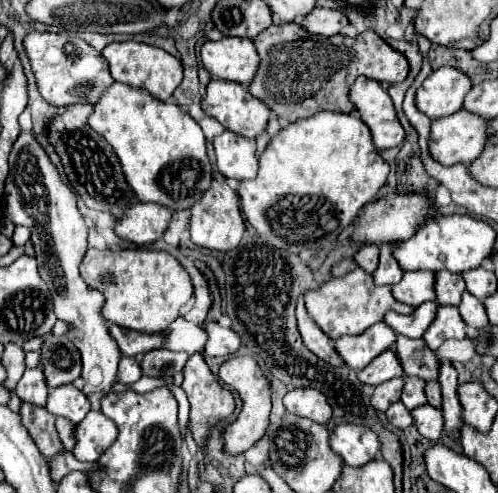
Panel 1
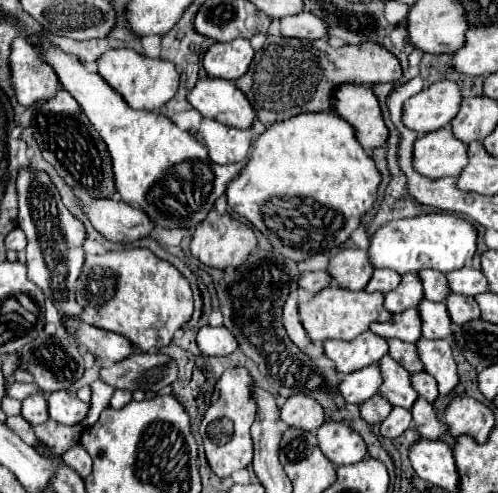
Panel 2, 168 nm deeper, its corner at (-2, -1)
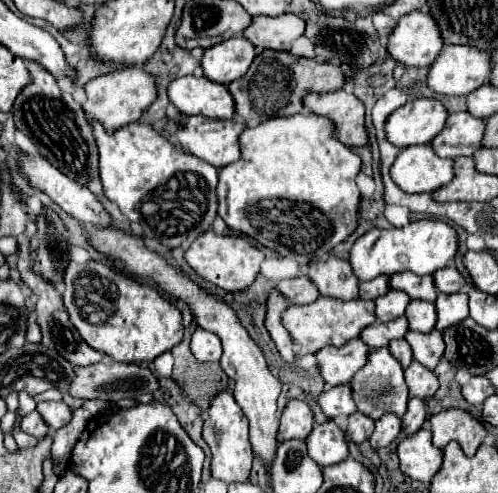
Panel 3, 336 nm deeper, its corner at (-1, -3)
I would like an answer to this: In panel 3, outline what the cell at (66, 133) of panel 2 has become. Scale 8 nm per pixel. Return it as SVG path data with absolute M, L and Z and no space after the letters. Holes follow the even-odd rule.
M26 61L30 71L30 83L18 93L14 101L14 123L16 129L24 131L40 155L44 155L54 167L64 171L64 175L76 181L90 181L98 177L98 147L92 133L92 127L82 111L82 107L74 101L72 93L64 93L58 81L38 63Z

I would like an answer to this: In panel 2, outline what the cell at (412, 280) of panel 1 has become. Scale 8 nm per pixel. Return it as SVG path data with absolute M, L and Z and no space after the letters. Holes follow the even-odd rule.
M405 273L397 289L385 295L385 307L391 313L401 313L409 307L419 307L423 299L423 285L415 273Z

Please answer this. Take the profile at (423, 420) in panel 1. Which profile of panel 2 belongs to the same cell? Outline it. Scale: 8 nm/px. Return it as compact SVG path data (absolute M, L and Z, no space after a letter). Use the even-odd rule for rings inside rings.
M419 397L411 409L413 413L413 425L415 431L423 437L423 439L441 439L447 431L447 425L437 417L437 413L433 411L433 405L427 403L423 397Z

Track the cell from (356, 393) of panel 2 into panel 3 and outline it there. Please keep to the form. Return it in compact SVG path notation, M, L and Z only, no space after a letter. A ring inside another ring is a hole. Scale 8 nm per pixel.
M338 385L338 387L332 387L328 391L322 391L318 395L318 405L320 405L322 413L328 419L336 419L340 415L348 417L348 415L352 415L356 411L350 385Z

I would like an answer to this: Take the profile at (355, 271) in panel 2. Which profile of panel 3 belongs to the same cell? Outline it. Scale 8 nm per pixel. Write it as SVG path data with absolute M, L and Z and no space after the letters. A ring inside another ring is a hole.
M330 257L328 261L318 261L308 265L308 279L318 287L320 295L338 299L358 297L358 279L352 275L348 261Z

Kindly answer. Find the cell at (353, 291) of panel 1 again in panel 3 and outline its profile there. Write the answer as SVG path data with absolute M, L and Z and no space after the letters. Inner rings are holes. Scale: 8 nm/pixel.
M318 297L314 303L308 305L290 305L282 313L282 325L286 327L288 335L292 337L294 343L294 353L306 355L306 353L318 353L326 345L342 347L350 339L356 339L360 331L376 321L374 317L374 301L364 301L364 299L352 299L352 301L342 301L336 297Z

